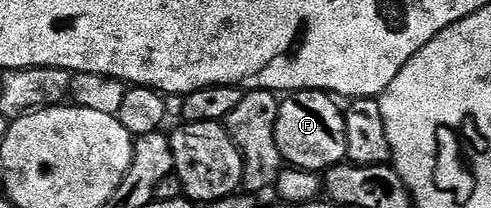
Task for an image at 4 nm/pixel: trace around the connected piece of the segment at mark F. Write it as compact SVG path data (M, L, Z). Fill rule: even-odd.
M297 89L281 100L276 120L276 143L281 158L289 166L327 171L345 160L344 109L335 103L337 104L329 94L322 93L319 89Z

